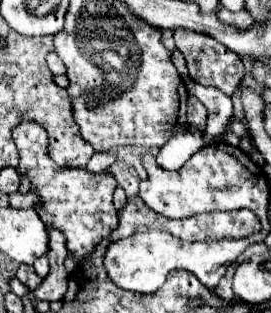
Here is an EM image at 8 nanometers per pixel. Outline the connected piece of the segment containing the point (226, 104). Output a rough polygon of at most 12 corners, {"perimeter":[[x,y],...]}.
{"perimeter":[[191,83],[189,93],[207,109],[205,143],[227,131],[231,97],[215,87]]}

